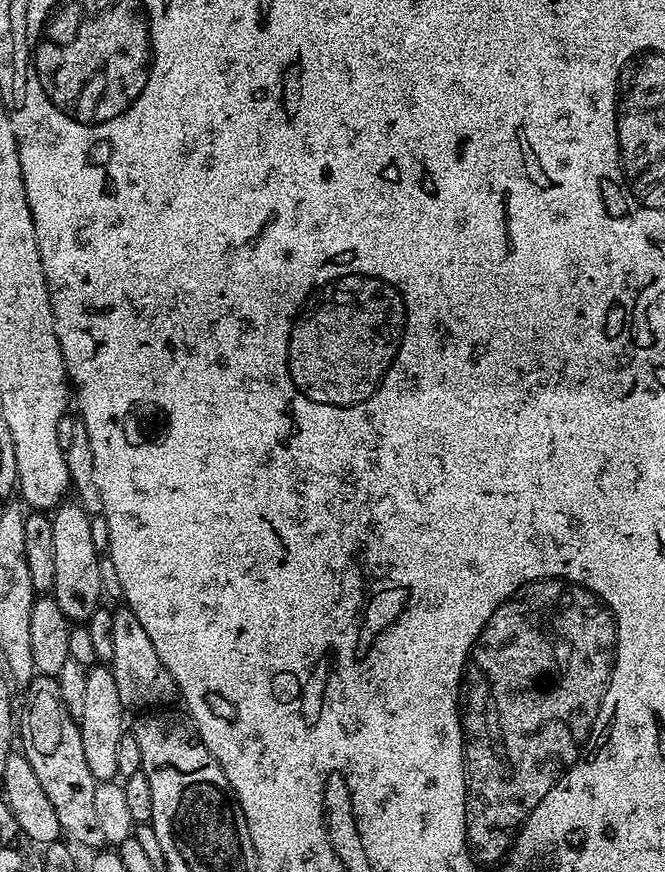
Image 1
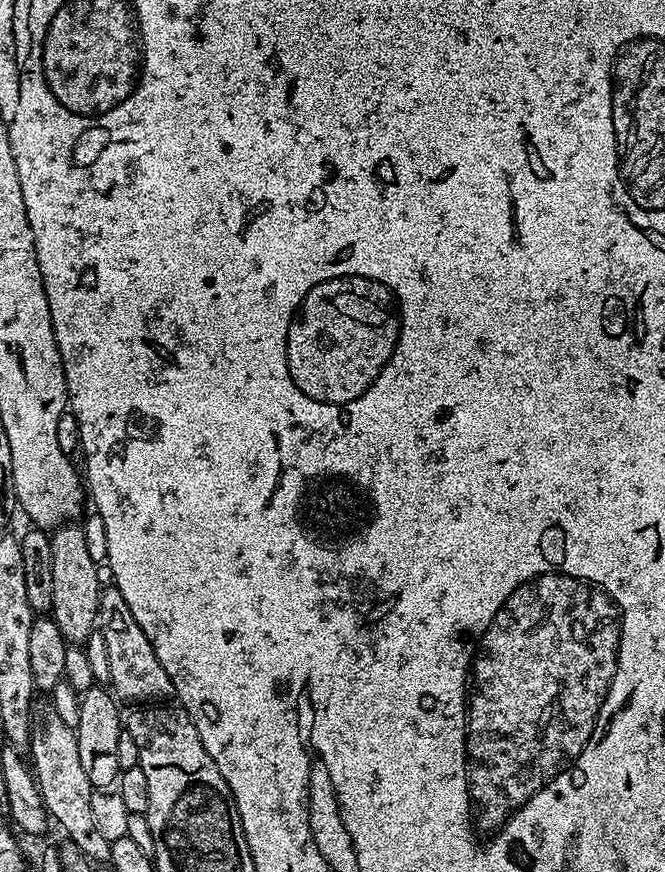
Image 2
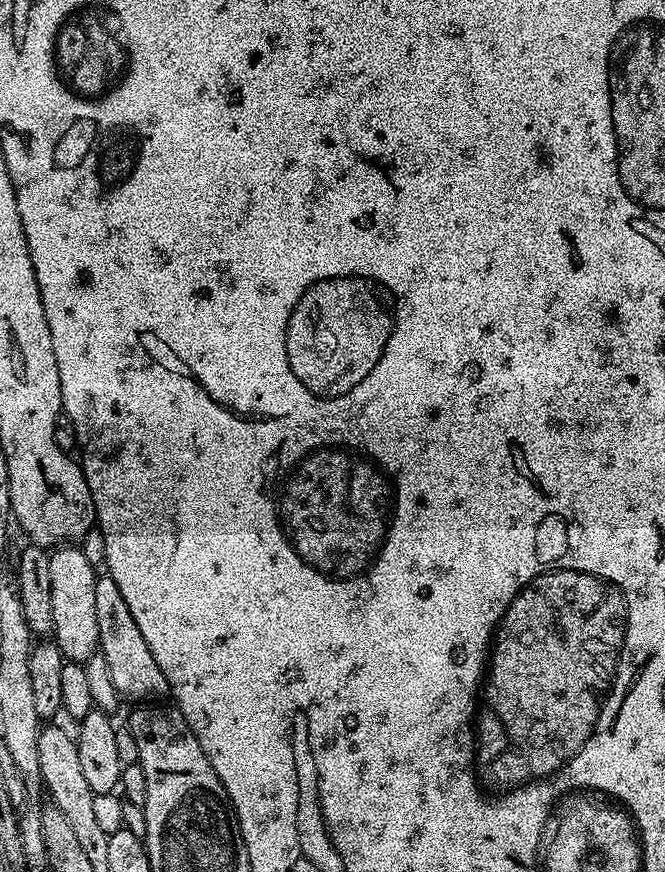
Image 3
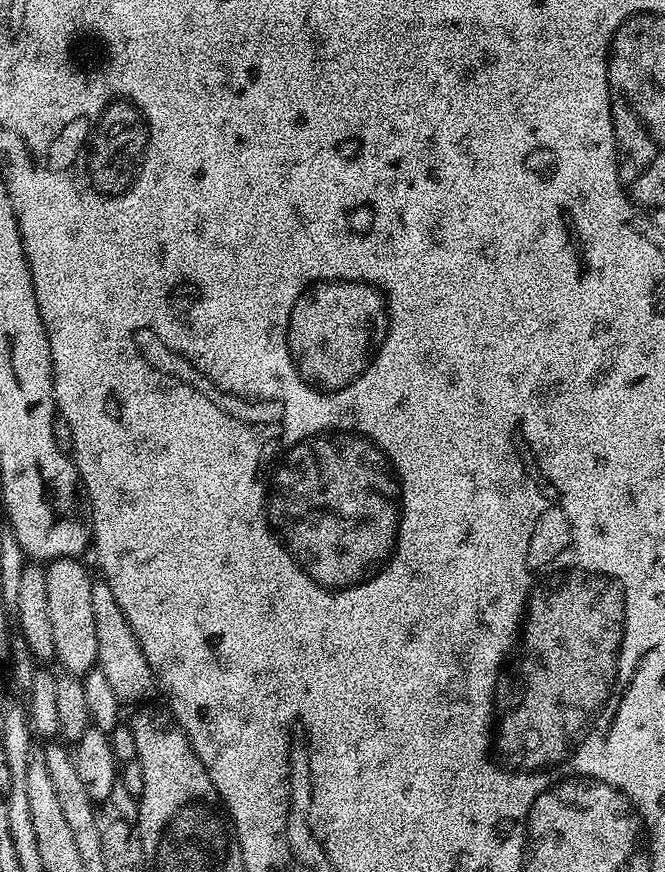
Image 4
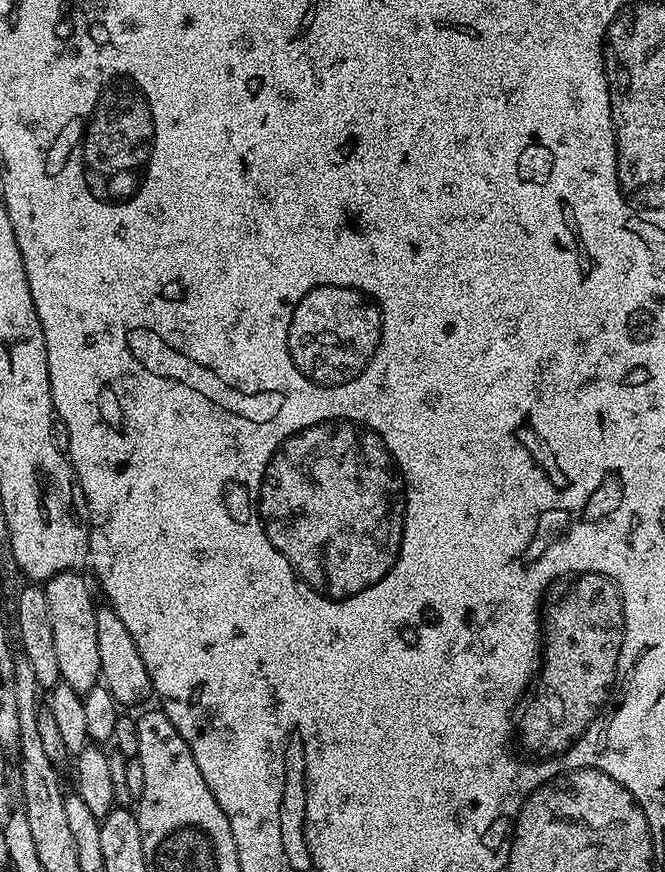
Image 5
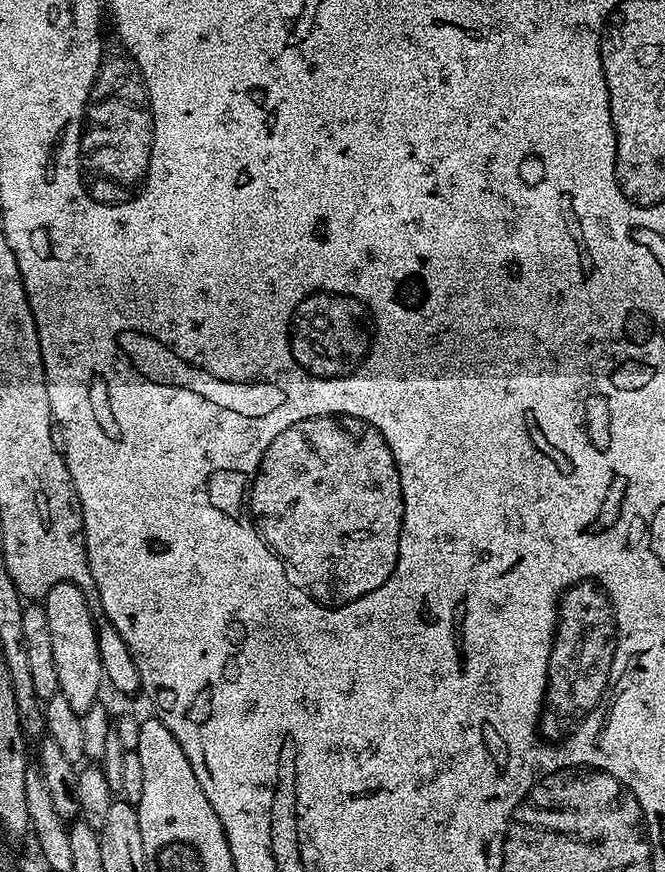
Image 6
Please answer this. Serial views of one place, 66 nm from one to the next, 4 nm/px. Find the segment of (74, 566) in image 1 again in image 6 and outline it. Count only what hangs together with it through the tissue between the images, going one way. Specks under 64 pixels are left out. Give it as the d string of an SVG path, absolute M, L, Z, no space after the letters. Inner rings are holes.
M62 582L44 595L46 619L50 622L50 646L54 646L54 666L58 666L59 695L70 702L70 710L86 713L97 703L100 683L105 683L104 670L99 658L97 621L87 604L88 593L79 583Z

